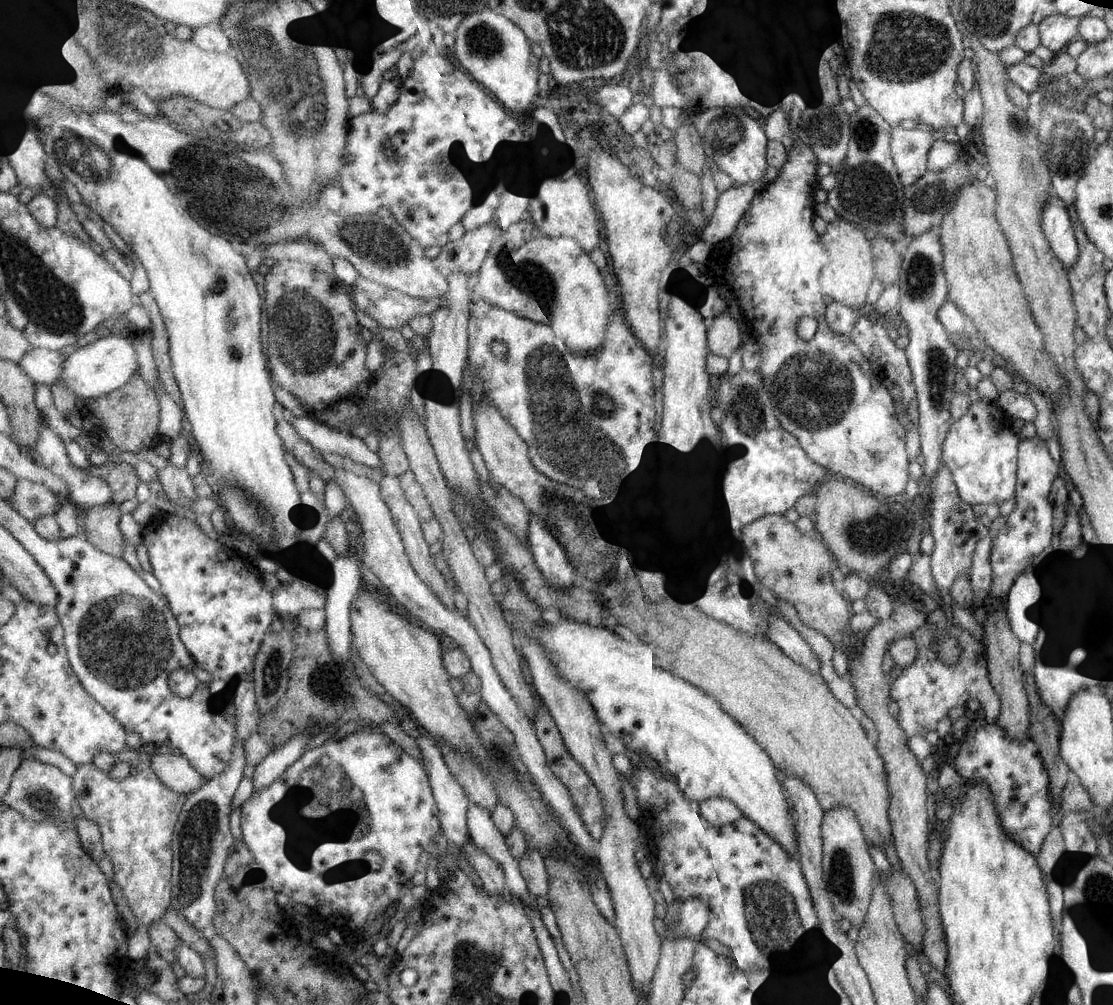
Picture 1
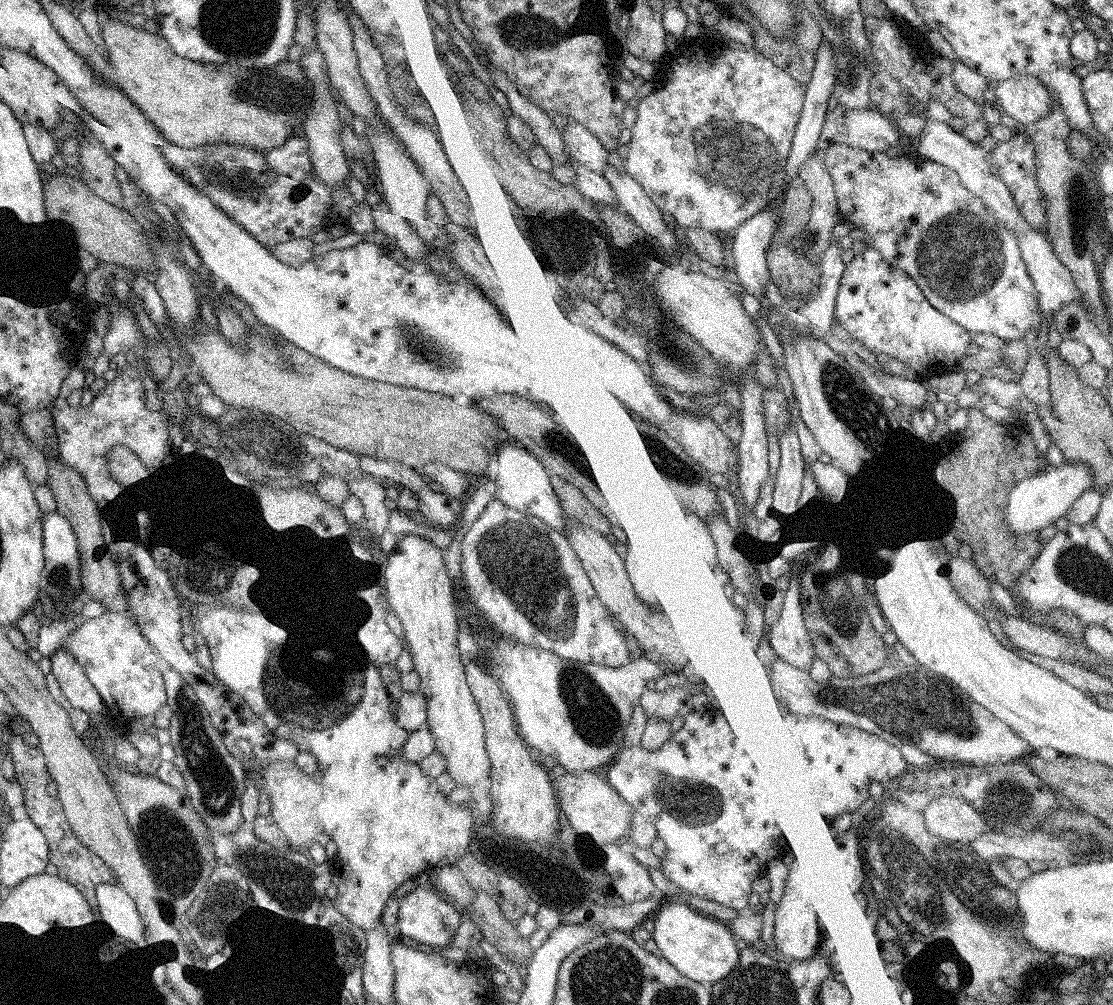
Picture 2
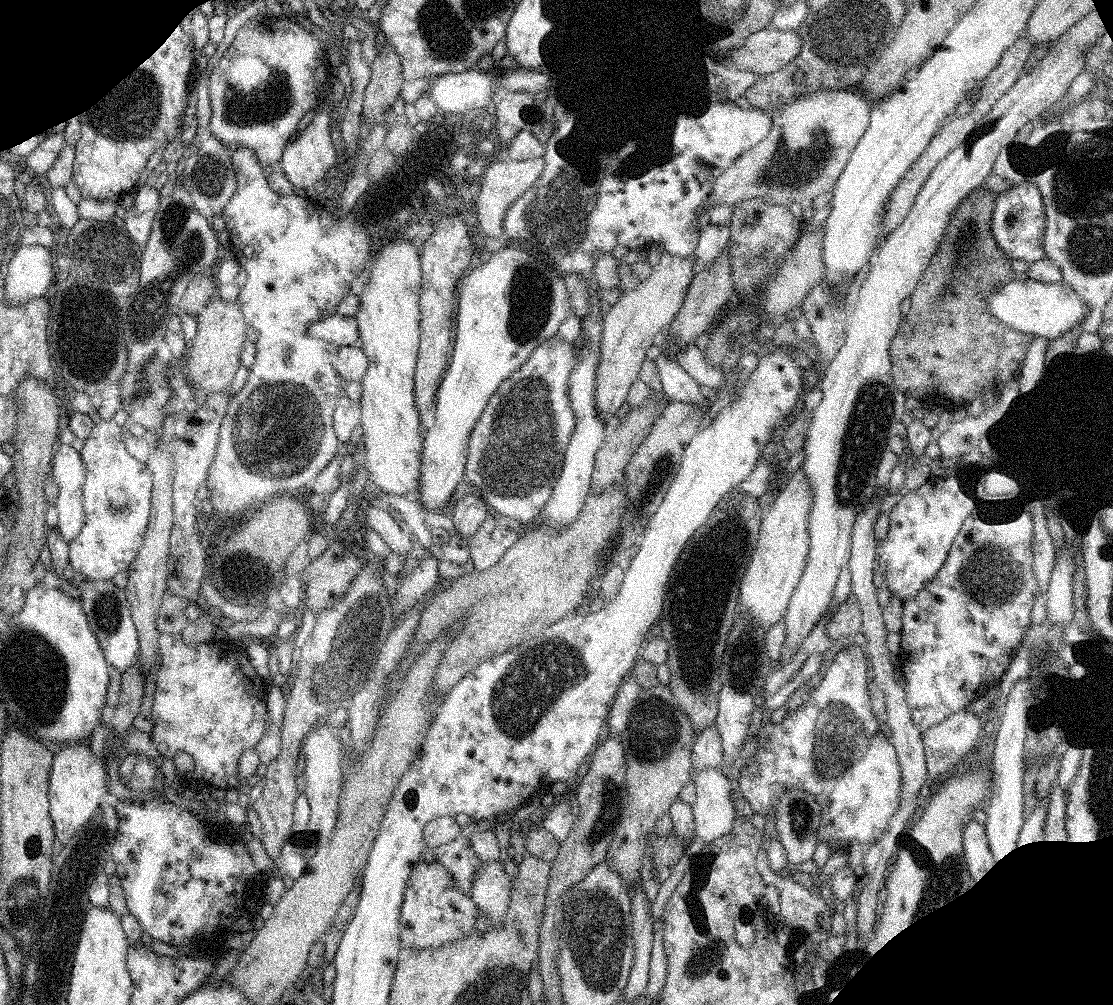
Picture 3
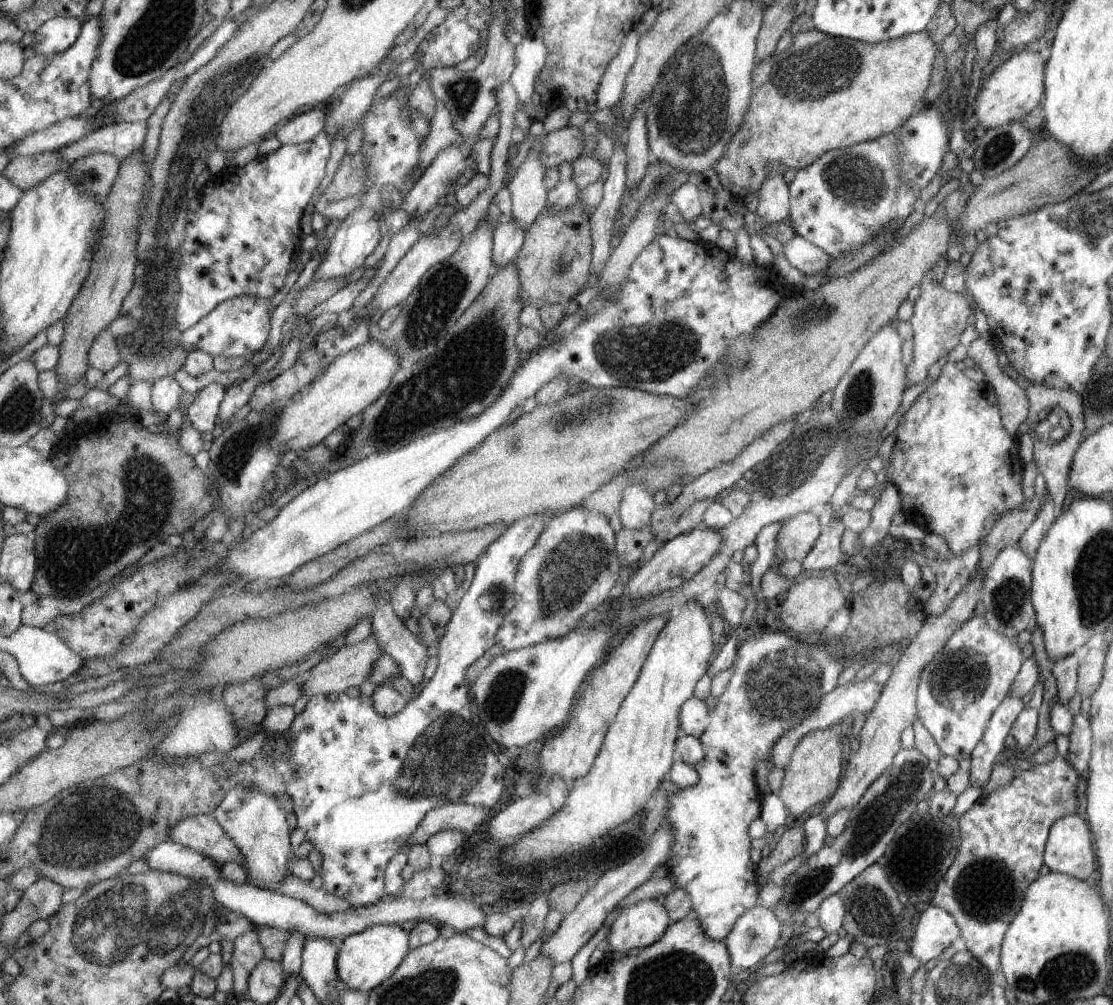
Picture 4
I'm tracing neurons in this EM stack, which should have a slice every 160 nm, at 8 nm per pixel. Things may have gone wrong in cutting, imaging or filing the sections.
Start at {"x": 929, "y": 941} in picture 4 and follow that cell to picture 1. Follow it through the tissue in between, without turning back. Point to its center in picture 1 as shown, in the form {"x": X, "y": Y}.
{"x": 1056, "y": 221}

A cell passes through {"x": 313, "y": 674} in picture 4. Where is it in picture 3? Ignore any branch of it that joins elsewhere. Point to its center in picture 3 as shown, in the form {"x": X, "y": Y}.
{"x": 629, "y": 326}

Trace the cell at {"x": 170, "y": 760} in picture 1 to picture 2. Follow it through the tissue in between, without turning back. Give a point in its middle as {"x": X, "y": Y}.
{"x": 865, "y": 129}

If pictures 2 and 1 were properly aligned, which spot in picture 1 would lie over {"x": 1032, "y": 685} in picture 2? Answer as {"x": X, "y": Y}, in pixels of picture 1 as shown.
{"x": 123, "y": 199}

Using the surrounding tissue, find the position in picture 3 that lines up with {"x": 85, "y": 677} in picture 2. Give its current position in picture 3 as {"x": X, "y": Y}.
{"x": 88, "y": 524}

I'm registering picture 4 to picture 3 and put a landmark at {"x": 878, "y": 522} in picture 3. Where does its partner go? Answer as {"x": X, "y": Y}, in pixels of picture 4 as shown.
{"x": 270, "y": 355}

